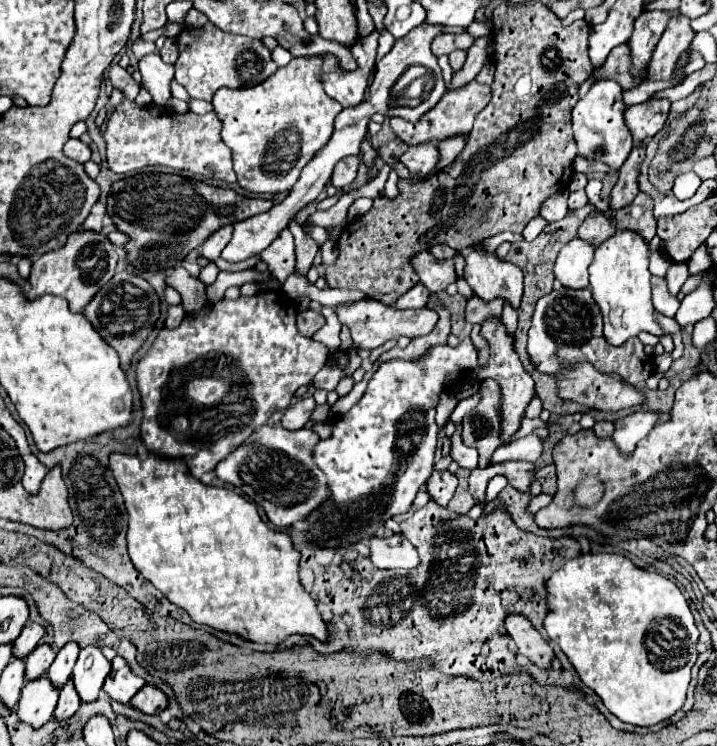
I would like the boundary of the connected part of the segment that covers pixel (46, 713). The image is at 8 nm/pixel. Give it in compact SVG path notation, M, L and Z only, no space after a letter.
M41 677L23 687L15 713L19 721L31 725L33 729L39 729L51 719L57 697L59 697L59 691L55 691L55 687L49 683L47 677Z

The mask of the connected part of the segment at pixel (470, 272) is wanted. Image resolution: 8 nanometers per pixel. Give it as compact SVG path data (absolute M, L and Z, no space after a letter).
M475 245L465 253L465 279L485 303L491 299L503 299L513 309L519 309L523 295L523 271L507 261L495 257L495 253L485 253L481 245Z

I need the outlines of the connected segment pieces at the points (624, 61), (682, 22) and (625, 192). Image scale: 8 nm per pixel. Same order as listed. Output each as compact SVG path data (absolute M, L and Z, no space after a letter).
M623 43L609 53L601 73L607 79L615 79L623 89L631 89L631 87L637 87L637 83L641 83L641 81L635 79L629 73L629 69L631 69L631 55L629 55L629 47Z
M675 15L669 19L667 29L653 53L651 69L649 69L649 81L657 79L669 79L675 63L679 61L679 55L689 49L693 39L693 29L689 25L689 19L685 15Z
M633 147L631 155L627 157L627 161L623 163L623 167L619 169L619 181L611 191L609 197L609 207L613 211L623 209L627 205L631 205L631 201L635 199L635 195L639 193L637 187L637 175L639 175L639 165L645 157L645 149L643 147Z

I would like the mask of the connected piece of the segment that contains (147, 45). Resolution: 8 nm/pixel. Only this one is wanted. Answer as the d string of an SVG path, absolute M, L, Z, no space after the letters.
M138 38L133 46L132 49L134 51L134 54L138 59L141 59L141 57L148 55L149 53L157 53L159 54L160 50L157 49L154 42L146 42L142 39Z

